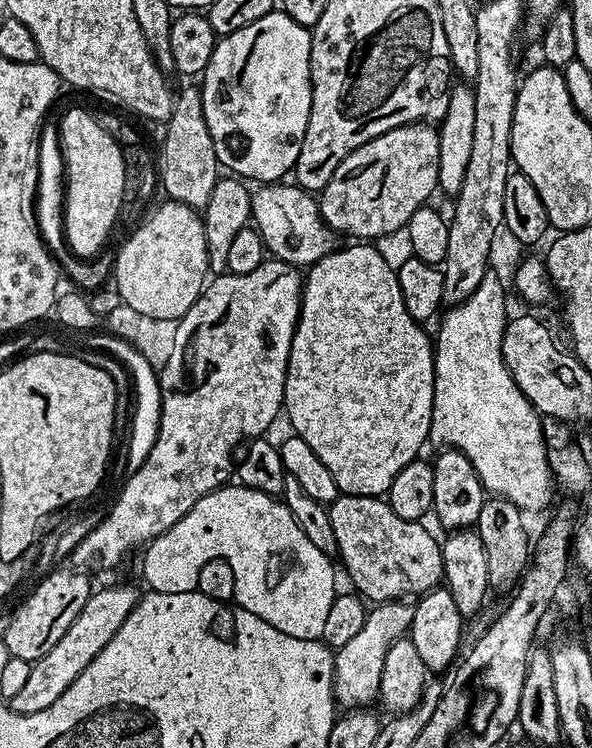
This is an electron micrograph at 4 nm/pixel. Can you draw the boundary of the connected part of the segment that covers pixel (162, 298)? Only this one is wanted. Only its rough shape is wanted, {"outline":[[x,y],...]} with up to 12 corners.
{"outline":[[164,202],[114,259],[119,299],[178,322],[210,276],[197,209]]}

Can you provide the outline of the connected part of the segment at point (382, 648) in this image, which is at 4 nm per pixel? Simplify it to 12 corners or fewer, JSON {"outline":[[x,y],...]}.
{"outline":[[407,599],[377,603],[335,649],[332,695],[348,710],[379,697],[386,650],[411,629]]}

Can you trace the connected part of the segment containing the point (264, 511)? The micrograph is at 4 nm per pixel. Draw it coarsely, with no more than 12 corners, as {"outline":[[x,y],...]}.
{"outline":[[215,488],[143,549],[147,587],[234,600],[320,639],[333,561],[277,497]]}

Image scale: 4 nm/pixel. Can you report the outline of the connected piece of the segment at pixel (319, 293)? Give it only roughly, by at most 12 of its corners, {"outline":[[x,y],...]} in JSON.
{"outline":[[371,243],[307,269],[283,411],[341,493],[429,443],[436,357]]}

